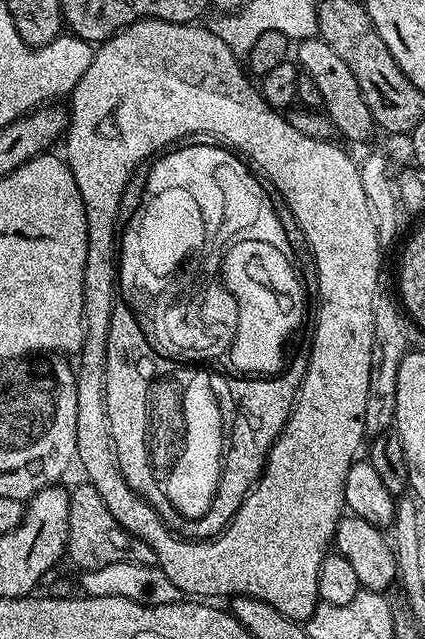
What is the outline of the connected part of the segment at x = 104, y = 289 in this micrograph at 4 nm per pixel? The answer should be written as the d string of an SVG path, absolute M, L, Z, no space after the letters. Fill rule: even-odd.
M138 19L135 23L130 23L128 27L117 32L112 39L106 39L103 43L94 48L91 56L89 69L85 69L85 77L77 81L77 85L71 90L69 96L69 122L65 132L67 139L67 152L65 158L69 169L73 173L73 181L77 181L77 189L81 189L81 197L85 205L85 221L87 222L87 252L85 253L85 285L83 286L83 347L77 352L77 370L75 373L75 384L77 385L77 456L78 466L83 466L86 482L101 493L101 501L105 501L105 506L109 508L109 513L113 513L113 521L121 525L133 537L145 541L149 549L153 549L157 566L164 571L166 577L173 581L173 585L184 596L187 597L211 597L207 595L227 595L234 597L237 595L248 595L257 601L265 601L265 605L273 605L277 613L296 621L305 621L319 606L319 590L317 589L317 573L321 573L321 561L329 553L329 544L334 540L335 530L340 519L345 514L345 477L349 473L351 464L356 462L360 454L359 446L365 443L363 429L363 418L365 417L365 399L368 396L369 373L370 373L370 349L373 344L374 329L374 301L376 292L380 290L379 284L379 254L381 248L377 237L376 226L373 223L372 215L369 214L365 188L361 183L360 164L350 159L341 148L338 142L325 139L314 139L311 135L301 133L289 125L286 114L280 113L276 108L271 107L264 101L259 93L258 86L249 78L240 56L235 55L221 37L215 35L214 30L199 27L195 23L170 23L160 19ZM197 133L209 133L216 135L226 141L229 146L241 152L249 161L253 161L256 167L261 169L261 173L268 179L277 190L279 196L287 202L287 208L293 213L295 224L299 226L299 232L303 234L303 241L306 250L313 258L315 269L315 282L317 284L317 314L315 317L315 328L311 337L309 354L307 357L307 371L303 374L303 383L299 387L299 393L294 405L291 407L291 415L287 423L283 426L283 432L277 437L277 441L272 445L271 452L267 454L267 463L263 467L263 476L257 480L251 492L245 497L241 509L231 518L231 524L216 535L214 539L180 539L170 528L159 518L154 508L146 502L133 488L127 483L125 477L119 471L118 457L115 455L114 443L110 437L110 426L106 417L106 401L103 395L103 375L106 365L106 341L109 333L112 308L117 303L117 228L119 225L119 206L121 197L131 180L131 174L156 151L162 151L173 141L177 141L186 135L196 135Z

